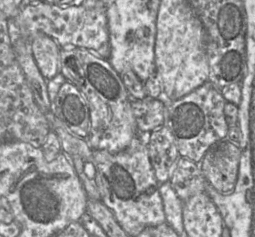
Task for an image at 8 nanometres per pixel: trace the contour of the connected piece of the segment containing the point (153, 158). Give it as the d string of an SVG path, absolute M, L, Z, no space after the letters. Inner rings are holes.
M167 125L147 135L147 146L151 164L160 184L170 182L170 178L180 158L175 136Z

